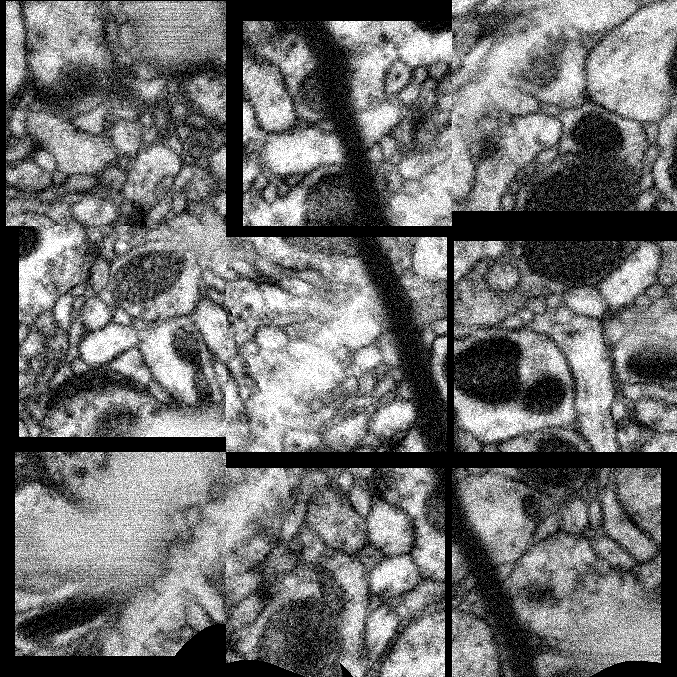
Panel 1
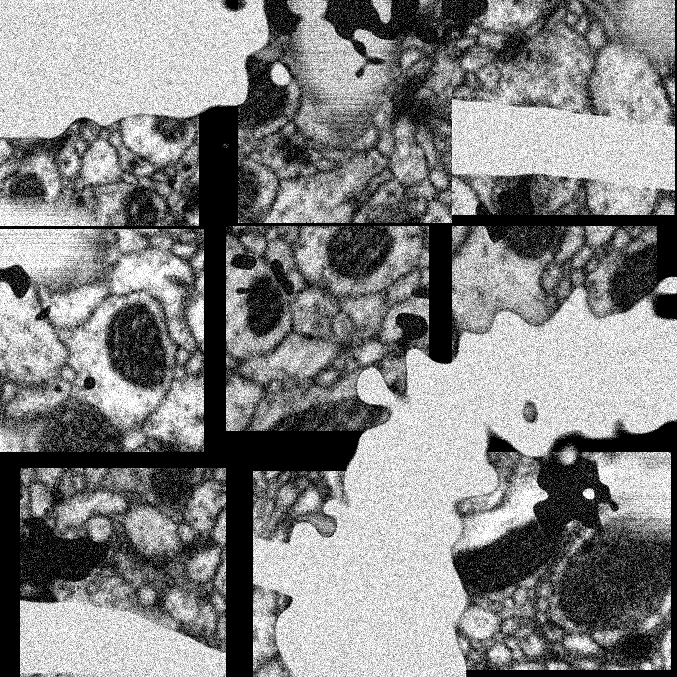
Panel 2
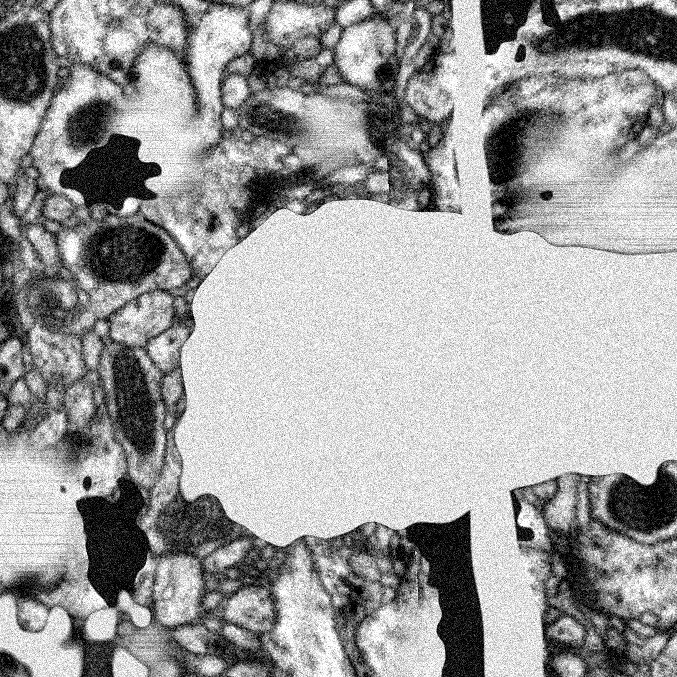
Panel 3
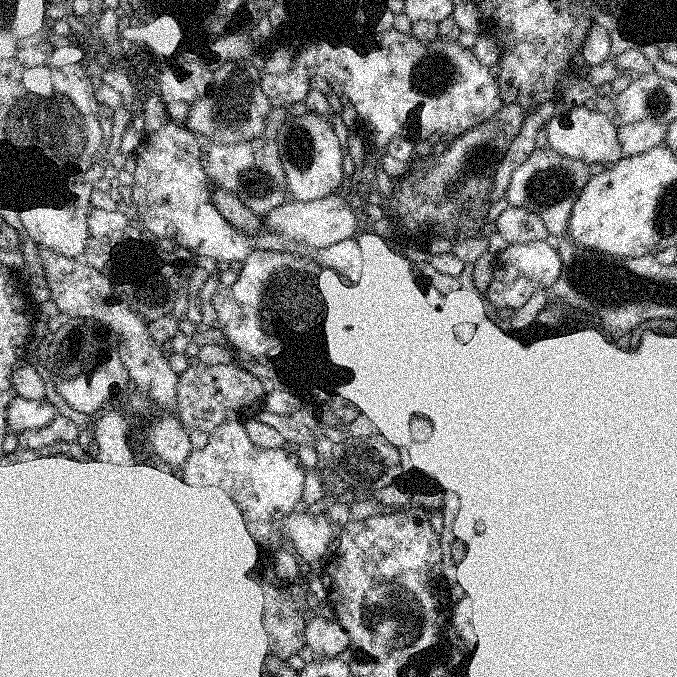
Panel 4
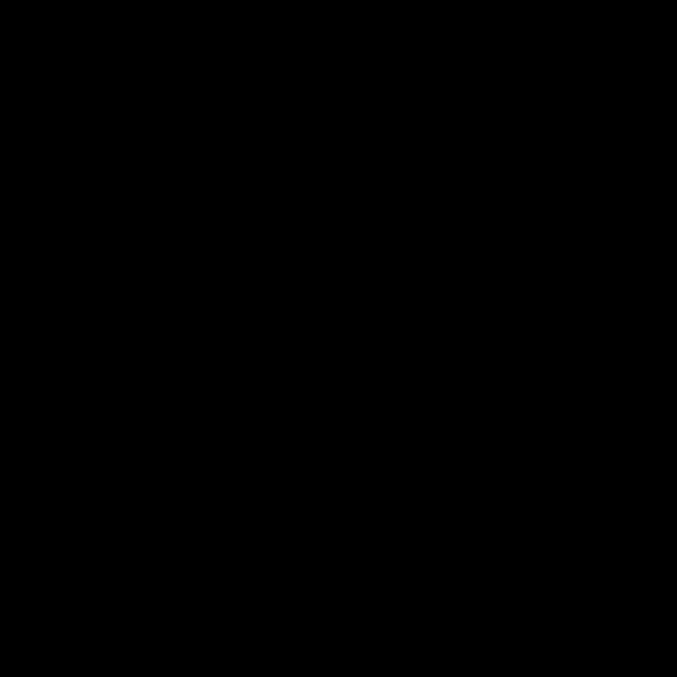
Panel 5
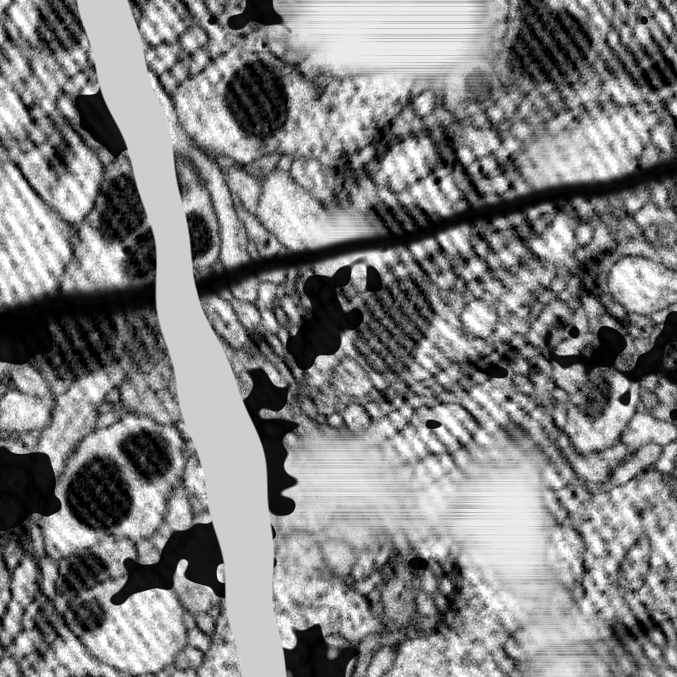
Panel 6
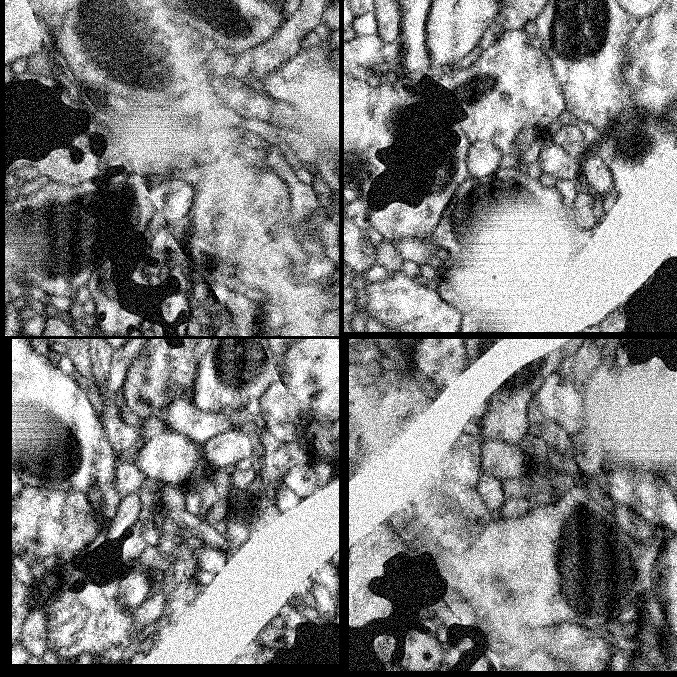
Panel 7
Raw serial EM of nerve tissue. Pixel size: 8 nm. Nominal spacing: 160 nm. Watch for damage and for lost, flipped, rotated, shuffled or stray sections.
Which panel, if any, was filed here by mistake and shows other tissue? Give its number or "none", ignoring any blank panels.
none

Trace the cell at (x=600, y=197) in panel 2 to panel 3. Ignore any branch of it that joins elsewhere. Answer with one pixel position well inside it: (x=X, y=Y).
(x=304, y=643)

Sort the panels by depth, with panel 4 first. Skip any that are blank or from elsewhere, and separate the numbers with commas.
4, 1, 6, 3, 7, 2

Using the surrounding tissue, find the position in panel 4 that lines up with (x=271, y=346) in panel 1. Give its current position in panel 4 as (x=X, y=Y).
(x=243, y=434)

